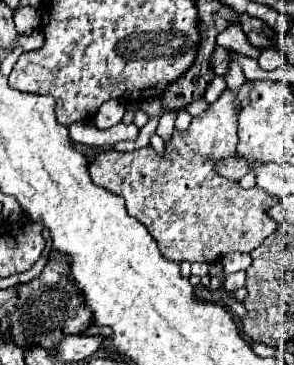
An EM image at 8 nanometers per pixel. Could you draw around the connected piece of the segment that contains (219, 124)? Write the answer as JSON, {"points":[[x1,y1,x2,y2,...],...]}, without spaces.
{"points":[[226,89,218,101,192,119,186,131,174,129,170,141,164,143,162,155,150,145,132,153,108,149,88,165,92,183,126,199,128,215,148,227,168,261,214,263,234,251,250,253,276,229,276,221,268,215,268,209,278,201,276,197,258,187,242,189,238,181,226,179,214,169,220,159,236,155,236,95]]}

